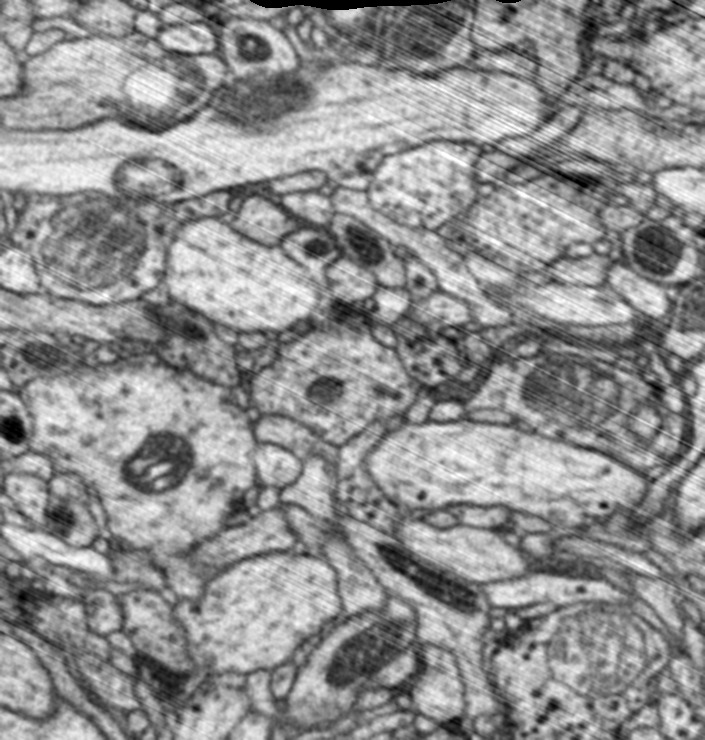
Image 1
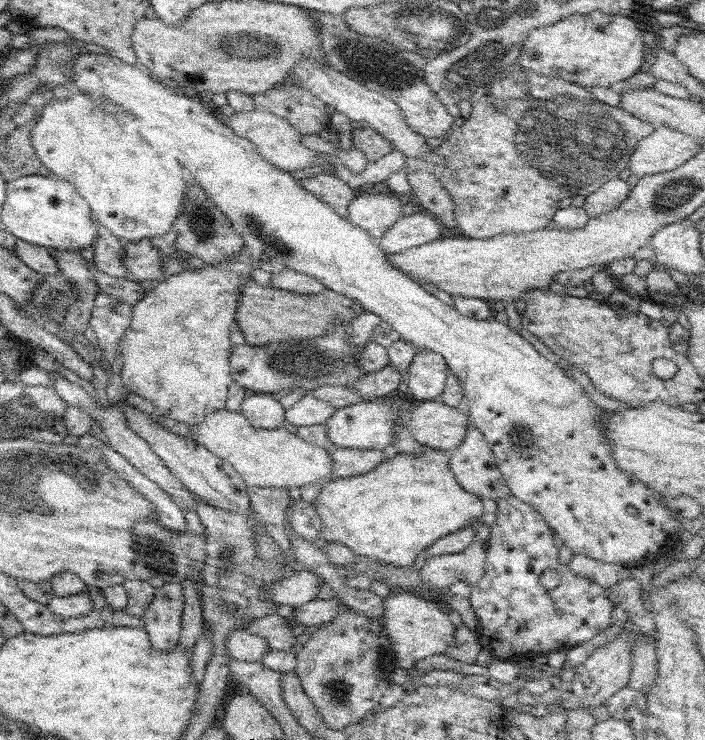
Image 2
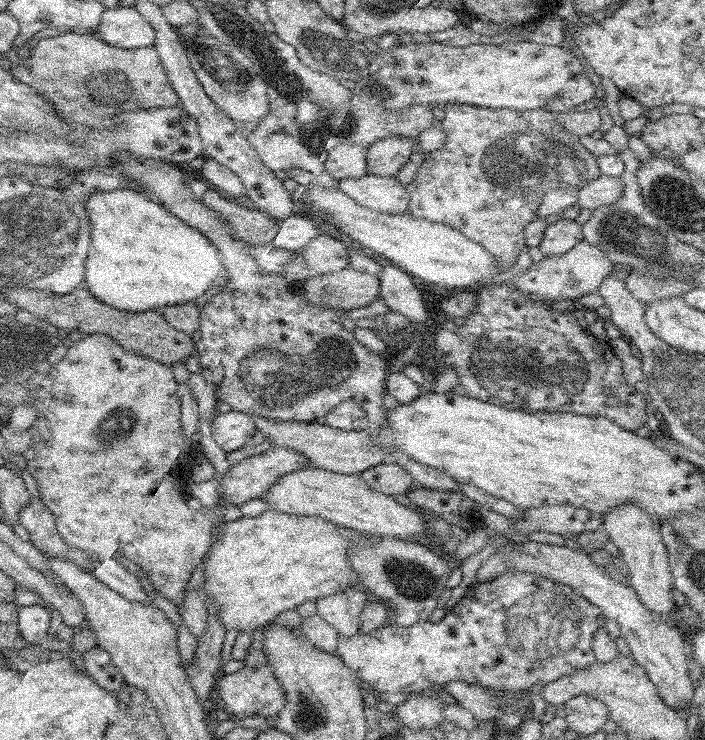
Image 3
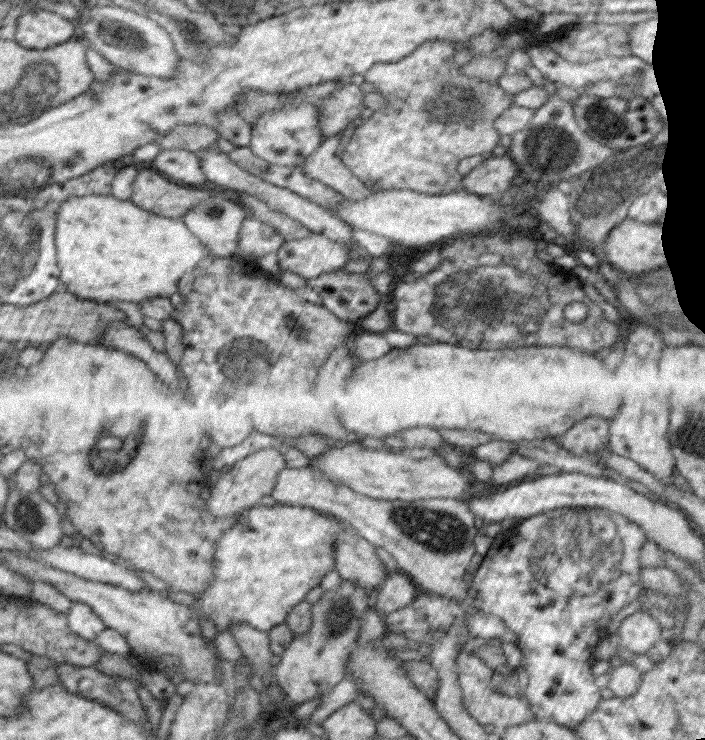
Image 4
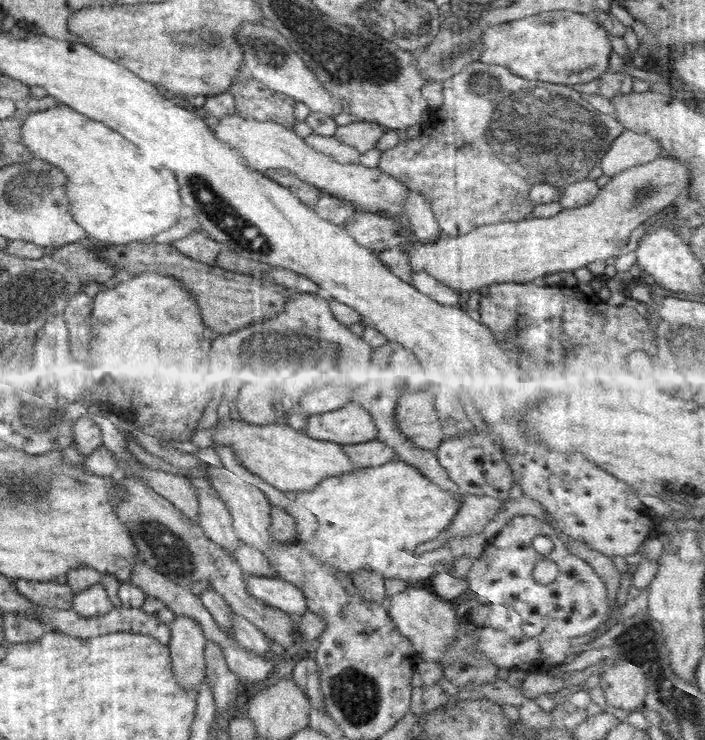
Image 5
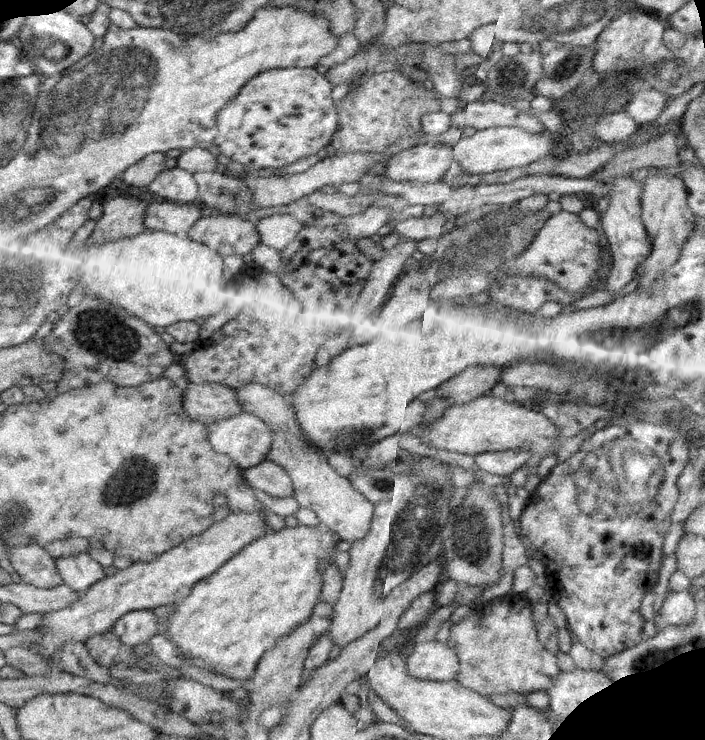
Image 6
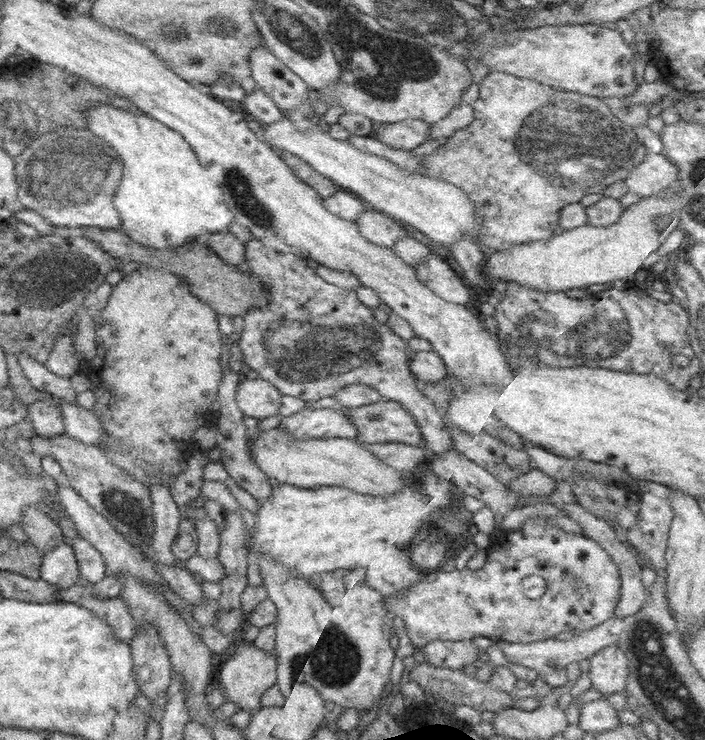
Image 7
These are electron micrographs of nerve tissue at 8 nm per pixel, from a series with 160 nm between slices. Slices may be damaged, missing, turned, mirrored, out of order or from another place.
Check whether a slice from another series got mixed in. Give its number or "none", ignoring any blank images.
none

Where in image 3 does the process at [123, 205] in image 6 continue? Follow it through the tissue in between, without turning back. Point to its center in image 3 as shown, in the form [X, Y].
[250, 226]

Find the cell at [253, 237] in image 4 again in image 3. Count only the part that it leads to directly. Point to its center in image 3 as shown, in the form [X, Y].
[325, 255]

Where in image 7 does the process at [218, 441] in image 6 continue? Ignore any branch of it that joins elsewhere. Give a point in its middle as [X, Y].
[256, 398]

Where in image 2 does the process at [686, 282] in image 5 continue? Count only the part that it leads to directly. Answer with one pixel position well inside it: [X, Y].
[678, 246]

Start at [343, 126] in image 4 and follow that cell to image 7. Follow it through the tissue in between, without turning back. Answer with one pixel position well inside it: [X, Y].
[409, 134]

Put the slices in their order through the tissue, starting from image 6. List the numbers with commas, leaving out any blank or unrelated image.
6, 1, 4, 3, 7, 5, 2

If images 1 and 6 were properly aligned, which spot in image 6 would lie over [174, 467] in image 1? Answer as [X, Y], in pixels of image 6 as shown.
[149, 475]

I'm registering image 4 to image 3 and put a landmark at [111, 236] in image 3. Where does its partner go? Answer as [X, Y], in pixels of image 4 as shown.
[69, 234]

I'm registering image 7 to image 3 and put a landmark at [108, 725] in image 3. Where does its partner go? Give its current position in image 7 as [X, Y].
[116, 685]

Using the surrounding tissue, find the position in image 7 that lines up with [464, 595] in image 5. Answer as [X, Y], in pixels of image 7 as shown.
[449, 564]

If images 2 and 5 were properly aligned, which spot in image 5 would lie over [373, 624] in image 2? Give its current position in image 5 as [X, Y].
[395, 629]

